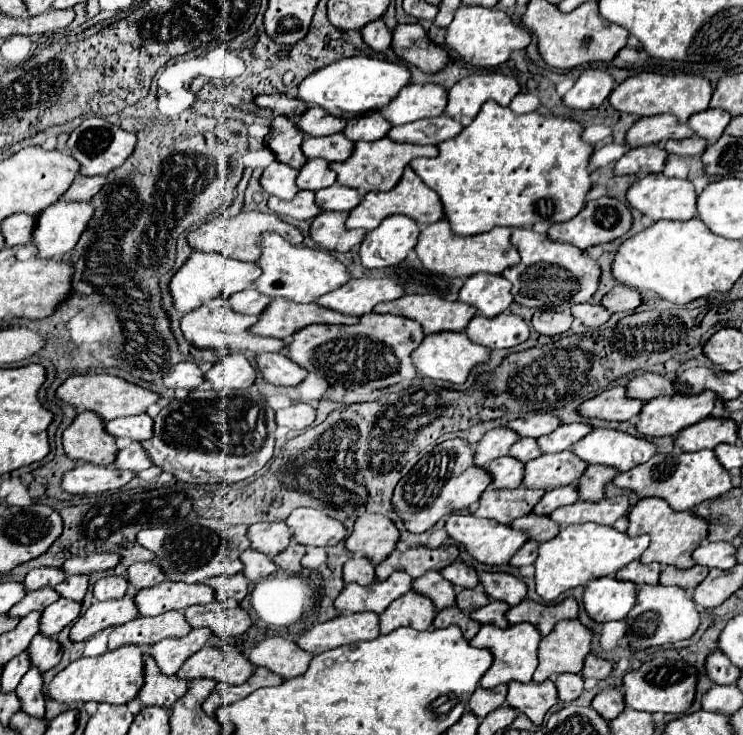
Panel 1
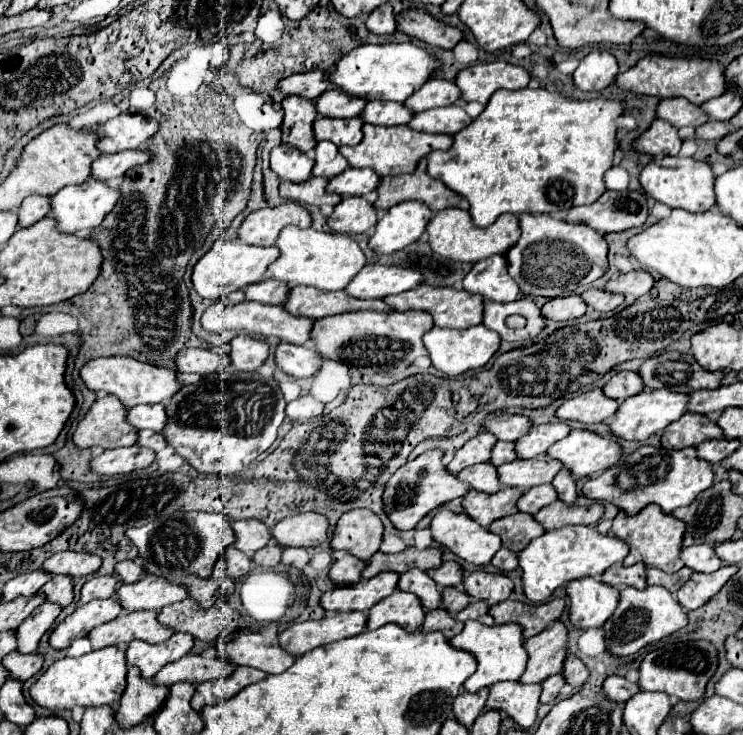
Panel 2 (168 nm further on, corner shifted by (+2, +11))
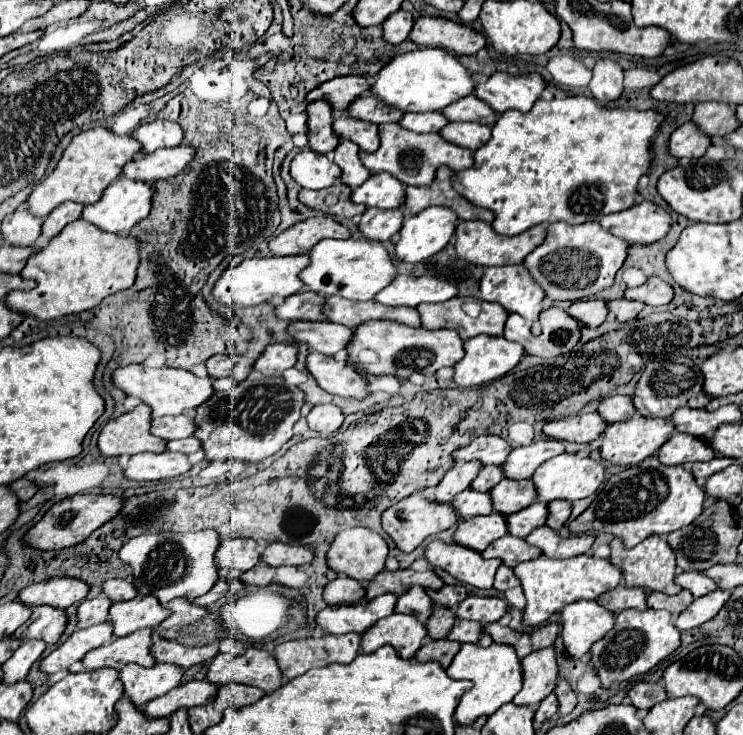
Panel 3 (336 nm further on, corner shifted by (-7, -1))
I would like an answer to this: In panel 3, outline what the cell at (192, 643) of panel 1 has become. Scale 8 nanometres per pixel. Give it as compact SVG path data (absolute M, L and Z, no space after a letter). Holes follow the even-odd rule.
M129 664L119 670L119 680L123 684L123 694L137 708L143 708L149 700L159 698L179 686L181 672L181 668L173 668L169 664L155 664L151 668Z

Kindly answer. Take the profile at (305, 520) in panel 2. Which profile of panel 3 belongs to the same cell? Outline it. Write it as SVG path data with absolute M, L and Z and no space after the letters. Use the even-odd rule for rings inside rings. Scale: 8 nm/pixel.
M269 544L261 552L261 560L267 566L303 566L313 560L313 548L301 548L301 546L291 546L291 544Z

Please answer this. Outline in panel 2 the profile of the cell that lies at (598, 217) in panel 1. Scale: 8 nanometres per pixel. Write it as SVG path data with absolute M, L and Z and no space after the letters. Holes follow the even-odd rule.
M606 190L596 202L586 206L572 206L566 222L586 224L600 234L622 232L634 226L642 226L648 216L646 196L630 190Z

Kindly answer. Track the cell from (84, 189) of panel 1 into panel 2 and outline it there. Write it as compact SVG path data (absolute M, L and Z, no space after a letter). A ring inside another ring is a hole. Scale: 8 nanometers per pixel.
M128 150L128 152L118 152L118 154L102 154L98 160L92 162L92 172L90 176L94 180L110 182L126 174L128 168L136 164L144 164L150 160L150 152L146 150Z

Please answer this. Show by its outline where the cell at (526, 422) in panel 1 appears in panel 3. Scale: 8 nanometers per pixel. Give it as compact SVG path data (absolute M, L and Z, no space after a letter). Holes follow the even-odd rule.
M479 436L475 438L471 444L455 450L451 454L453 462L471 462L477 460L481 462L481 466L489 466L489 464L503 464L507 452L511 452L511 446L499 438L499 436Z

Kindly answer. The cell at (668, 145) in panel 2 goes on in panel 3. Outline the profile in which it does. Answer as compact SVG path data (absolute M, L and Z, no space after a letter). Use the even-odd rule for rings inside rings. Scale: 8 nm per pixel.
M687 122L671 134L669 152L675 158L701 158L709 146L711 146L711 136L703 134L699 126L695 126L693 122Z

